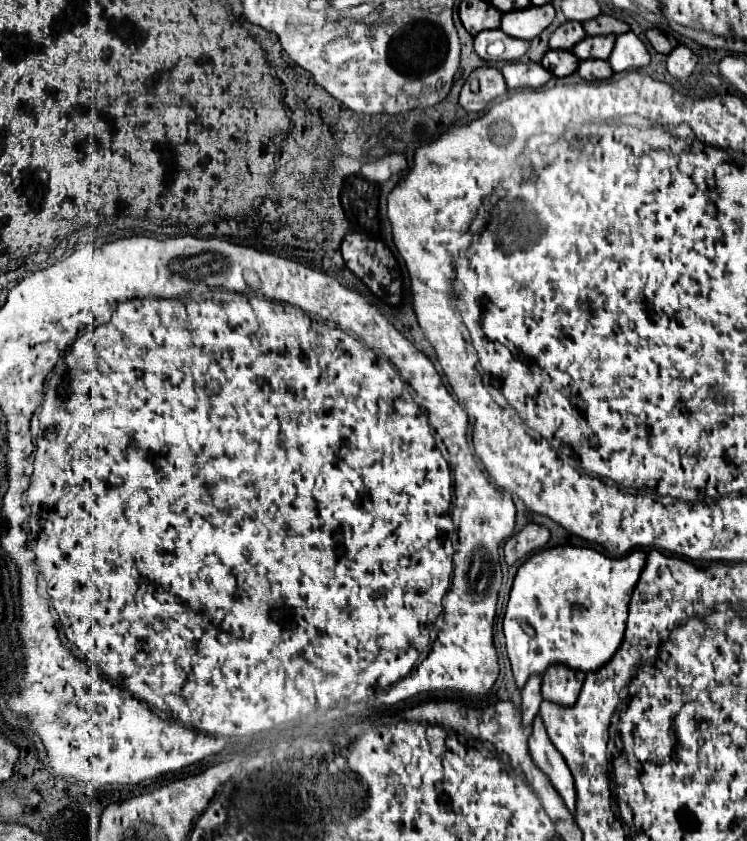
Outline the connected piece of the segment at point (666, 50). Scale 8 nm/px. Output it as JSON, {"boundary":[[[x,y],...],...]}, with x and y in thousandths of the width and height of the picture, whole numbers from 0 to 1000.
{"boundary":[[[881,33],[865,36],[865,43],[867,43],[873,57],[878,62],[884,62],[884,64],[897,64],[897,59],[902,59],[902,55],[905,55],[905,48],[897,45],[897,43],[892,43],[892,40],[886,40]]]}

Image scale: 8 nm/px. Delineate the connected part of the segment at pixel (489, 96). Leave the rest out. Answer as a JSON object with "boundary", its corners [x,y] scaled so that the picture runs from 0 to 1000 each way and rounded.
{"boundary":[[[661,78],[637,81],[616,107],[616,124],[627,133],[645,133],[653,121],[677,109],[677,98],[669,83]]]}

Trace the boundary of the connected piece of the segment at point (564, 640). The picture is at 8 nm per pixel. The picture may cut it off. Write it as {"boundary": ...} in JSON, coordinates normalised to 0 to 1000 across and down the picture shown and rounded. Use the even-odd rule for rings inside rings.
{"boundary":[[[742,649],[712,659],[691,680],[675,730],[677,771],[691,813],[699,818],[712,801],[728,801],[736,790],[755,790],[779,799],[809,792],[833,763],[843,706],[862,671],[865,656],[859,654],[849,654],[833,663],[817,663],[795,652],[776,649]]]}

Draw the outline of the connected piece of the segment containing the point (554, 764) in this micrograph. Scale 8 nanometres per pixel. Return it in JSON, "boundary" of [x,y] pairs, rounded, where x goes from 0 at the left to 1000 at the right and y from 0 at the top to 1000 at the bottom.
{"boundary":[[[718,851],[712,859],[712,873],[707,878],[707,889],[710,889],[710,899],[712,899],[715,908],[736,925],[739,935],[755,949],[760,963],[768,966],[771,944],[768,944],[768,930],[766,930],[763,913],[758,911],[752,897],[736,882],[723,851]]]}

